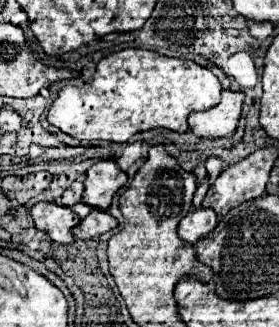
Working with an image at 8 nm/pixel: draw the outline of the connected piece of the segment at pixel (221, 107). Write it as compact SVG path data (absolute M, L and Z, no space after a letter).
M222 90L222 100L208 112L194 112L188 118L190 130L200 138L220 138L230 136L236 130L240 108L244 102L244 92Z

